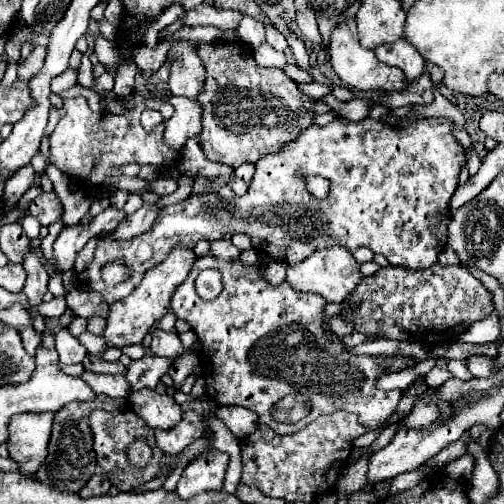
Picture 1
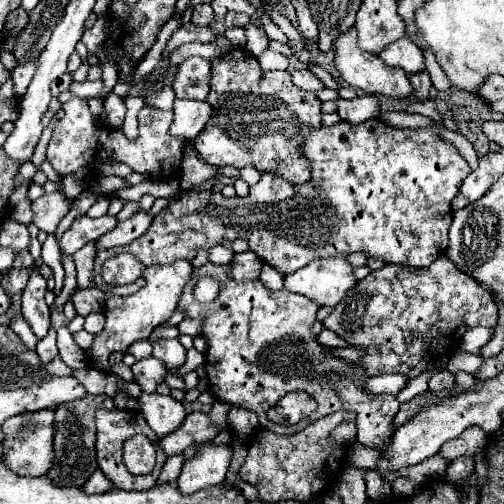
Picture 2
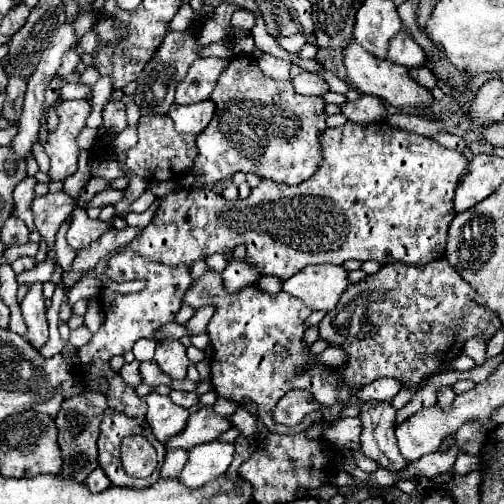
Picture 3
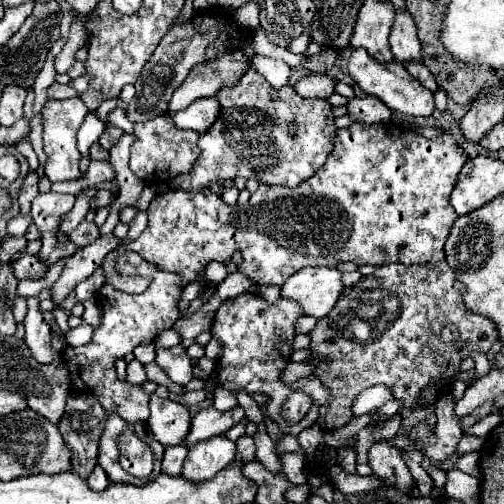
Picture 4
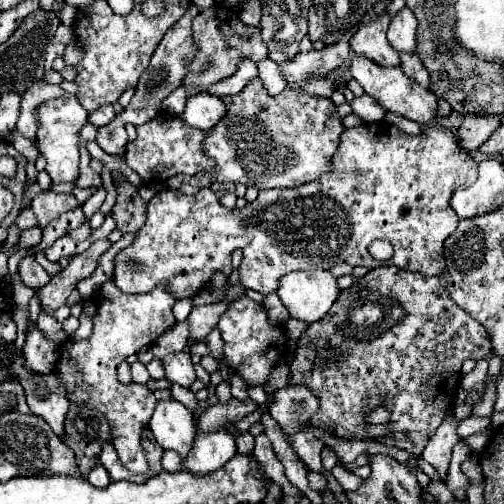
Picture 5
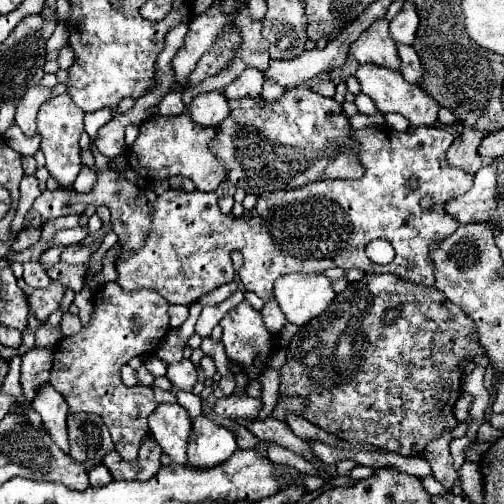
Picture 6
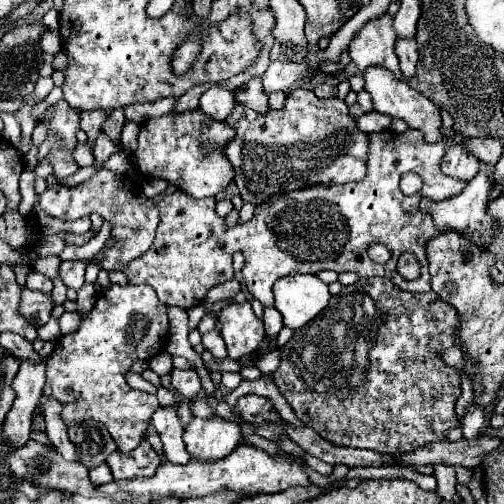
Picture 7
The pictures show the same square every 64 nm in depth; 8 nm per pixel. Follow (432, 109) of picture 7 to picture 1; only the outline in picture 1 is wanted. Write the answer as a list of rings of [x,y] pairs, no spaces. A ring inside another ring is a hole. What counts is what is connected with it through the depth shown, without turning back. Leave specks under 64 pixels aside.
[[[354,18],[346,20],[346,24],[338,26],[332,32],[328,50],[330,50],[330,62],[332,62],[334,72],[350,88],[356,88],[356,90],[384,90],[384,92],[402,92],[402,90],[408,88],[406,76],[404,76],[404,72],[400,68],[390,68],[390,66],[382,64],[380,60],[376,60],[372,50],[366,50],[366,48],[360,46]]]

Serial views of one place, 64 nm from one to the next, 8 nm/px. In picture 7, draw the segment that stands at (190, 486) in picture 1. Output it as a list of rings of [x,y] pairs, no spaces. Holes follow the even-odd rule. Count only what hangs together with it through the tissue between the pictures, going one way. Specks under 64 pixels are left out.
[[[222,416],[194,418],[184,430],[184,442],[192,458],[220,460],[242,442],[240,424]]]

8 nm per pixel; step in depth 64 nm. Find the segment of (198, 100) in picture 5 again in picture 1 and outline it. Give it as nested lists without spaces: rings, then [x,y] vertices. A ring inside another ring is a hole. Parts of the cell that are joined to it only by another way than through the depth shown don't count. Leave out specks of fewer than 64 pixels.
[[[172,96],[170,104],[174,106],[174,116],[166,122],[164,130],[164,140],[180,150],[186,142],[186,138],[192,138],[200,134],[202,130],[202,108],[198,100],[192,98],[182,98],[182,96]]]

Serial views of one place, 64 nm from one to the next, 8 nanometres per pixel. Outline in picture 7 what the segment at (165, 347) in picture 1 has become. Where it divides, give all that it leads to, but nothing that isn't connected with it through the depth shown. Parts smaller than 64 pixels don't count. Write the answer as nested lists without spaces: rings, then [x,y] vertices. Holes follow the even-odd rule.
[[[174,368],[170,374],[172,374],[172,388],[176,392],[180,392],[182,398],[194,400],[196,394],[198,394],[198,390],[202,388],[196,370],[176,370]]]

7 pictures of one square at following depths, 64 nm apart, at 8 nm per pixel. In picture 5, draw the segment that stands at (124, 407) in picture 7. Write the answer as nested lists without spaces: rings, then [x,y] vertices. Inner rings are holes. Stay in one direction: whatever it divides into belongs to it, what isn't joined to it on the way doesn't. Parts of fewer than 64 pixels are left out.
[[[106,282],[102,284],[100,292],[98,292],[98,310],[94,316],[94,328],[92,328],[92,336],[88,340],[66,340],[60,344],[60,358],[56,364],[56,374],[60,376],[60,384],[66,388],[66,396],[70,402],[80,404],[80,406],[88,406],[98,410],[100,414],[104,414],[104,418],[110,424],[112,430],[112,444],[118,452],[120,462],[136,474],[142,474],[148,470],[146,464],[146,456],[144,450],[140,446],[140,434],[144,430],[144,426],[148,424],[154,406],[156,406],[156,398],[154,394],[148,390],[148,386],[138,386],[138,384],[122,384],[118,382],[116,376],[116,366],[126,360],[132,354],[138,354],[142,348],[150,348],[160,334],[164,334],[166,330],[170,330],[174,326],[174,316],[172,316],[172,306],[174,306],[174,296],[170,292],[164,290],[164,284],[158,284],[152,292],[148,294],[124,294],[120,288],[116,288],[116,284]]]

